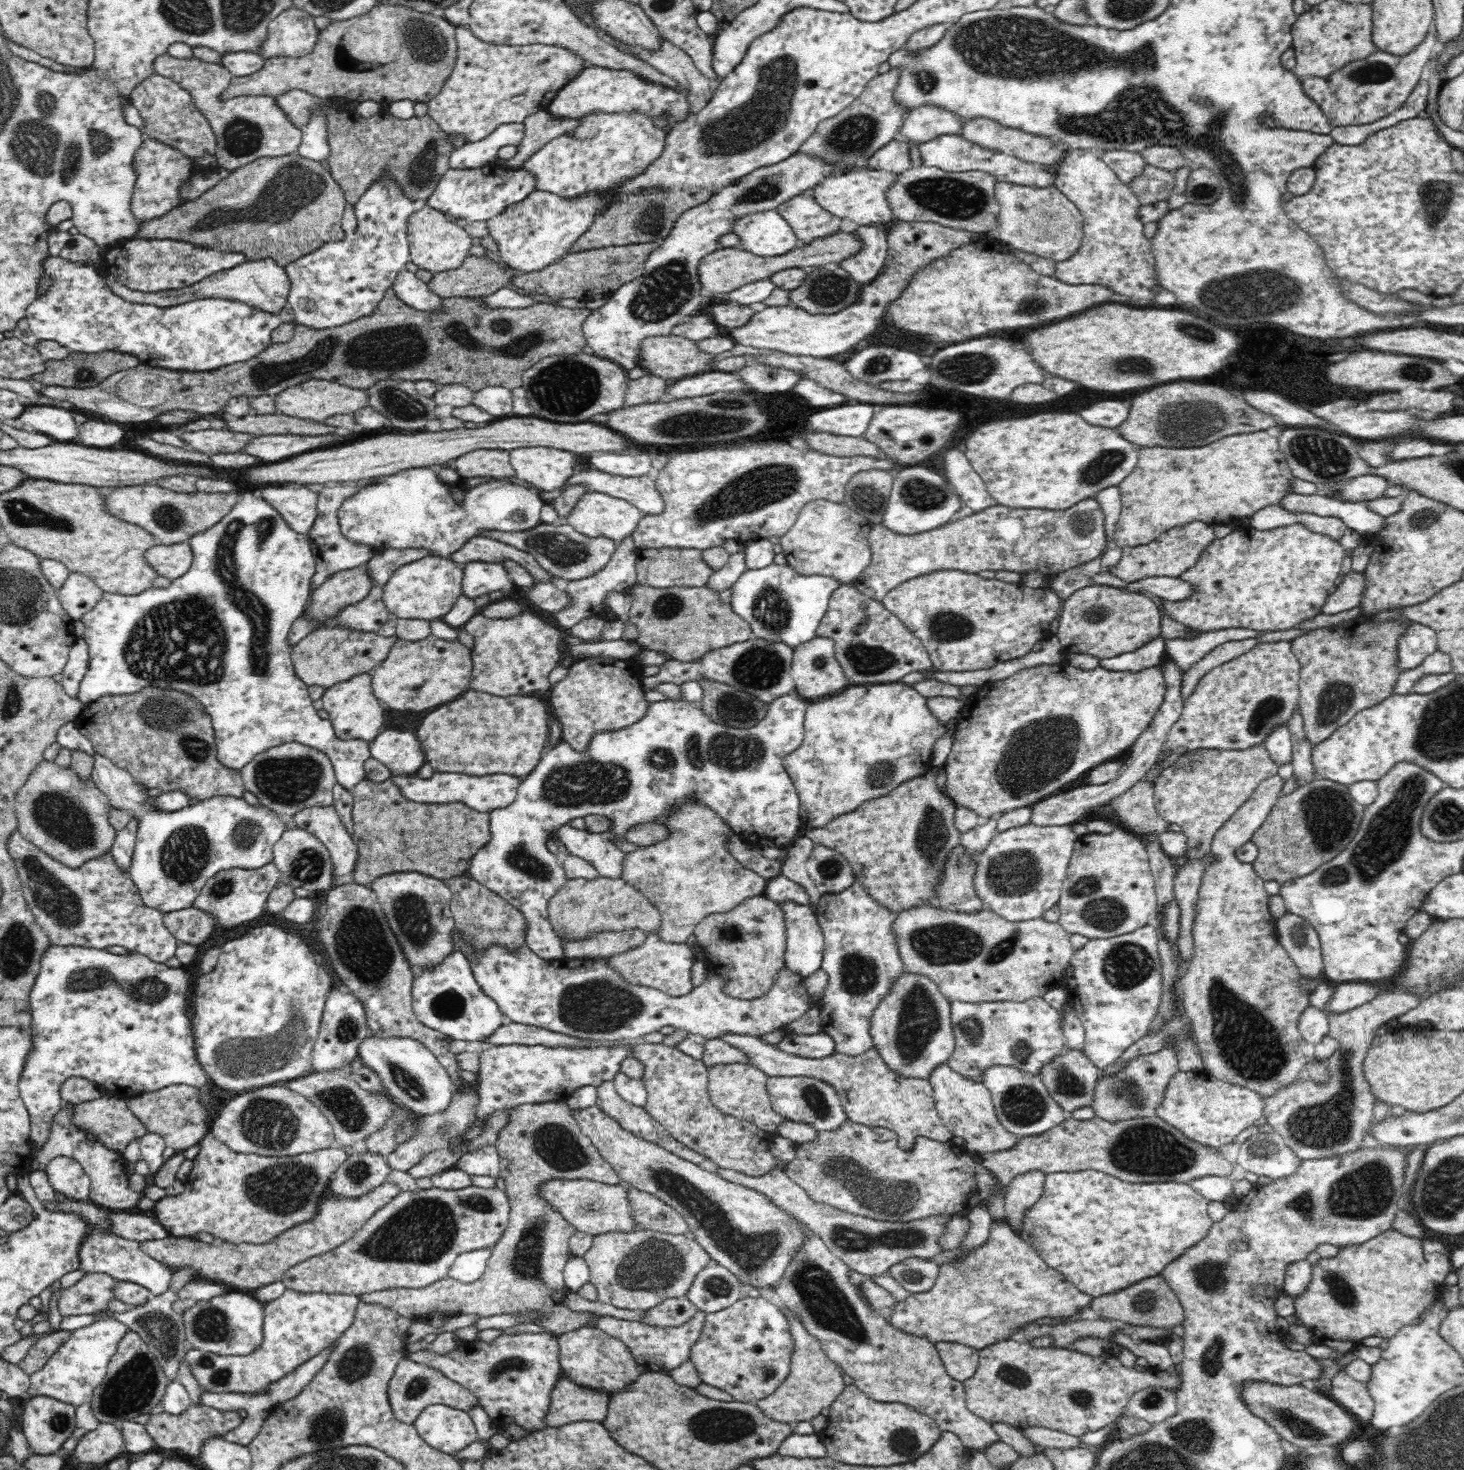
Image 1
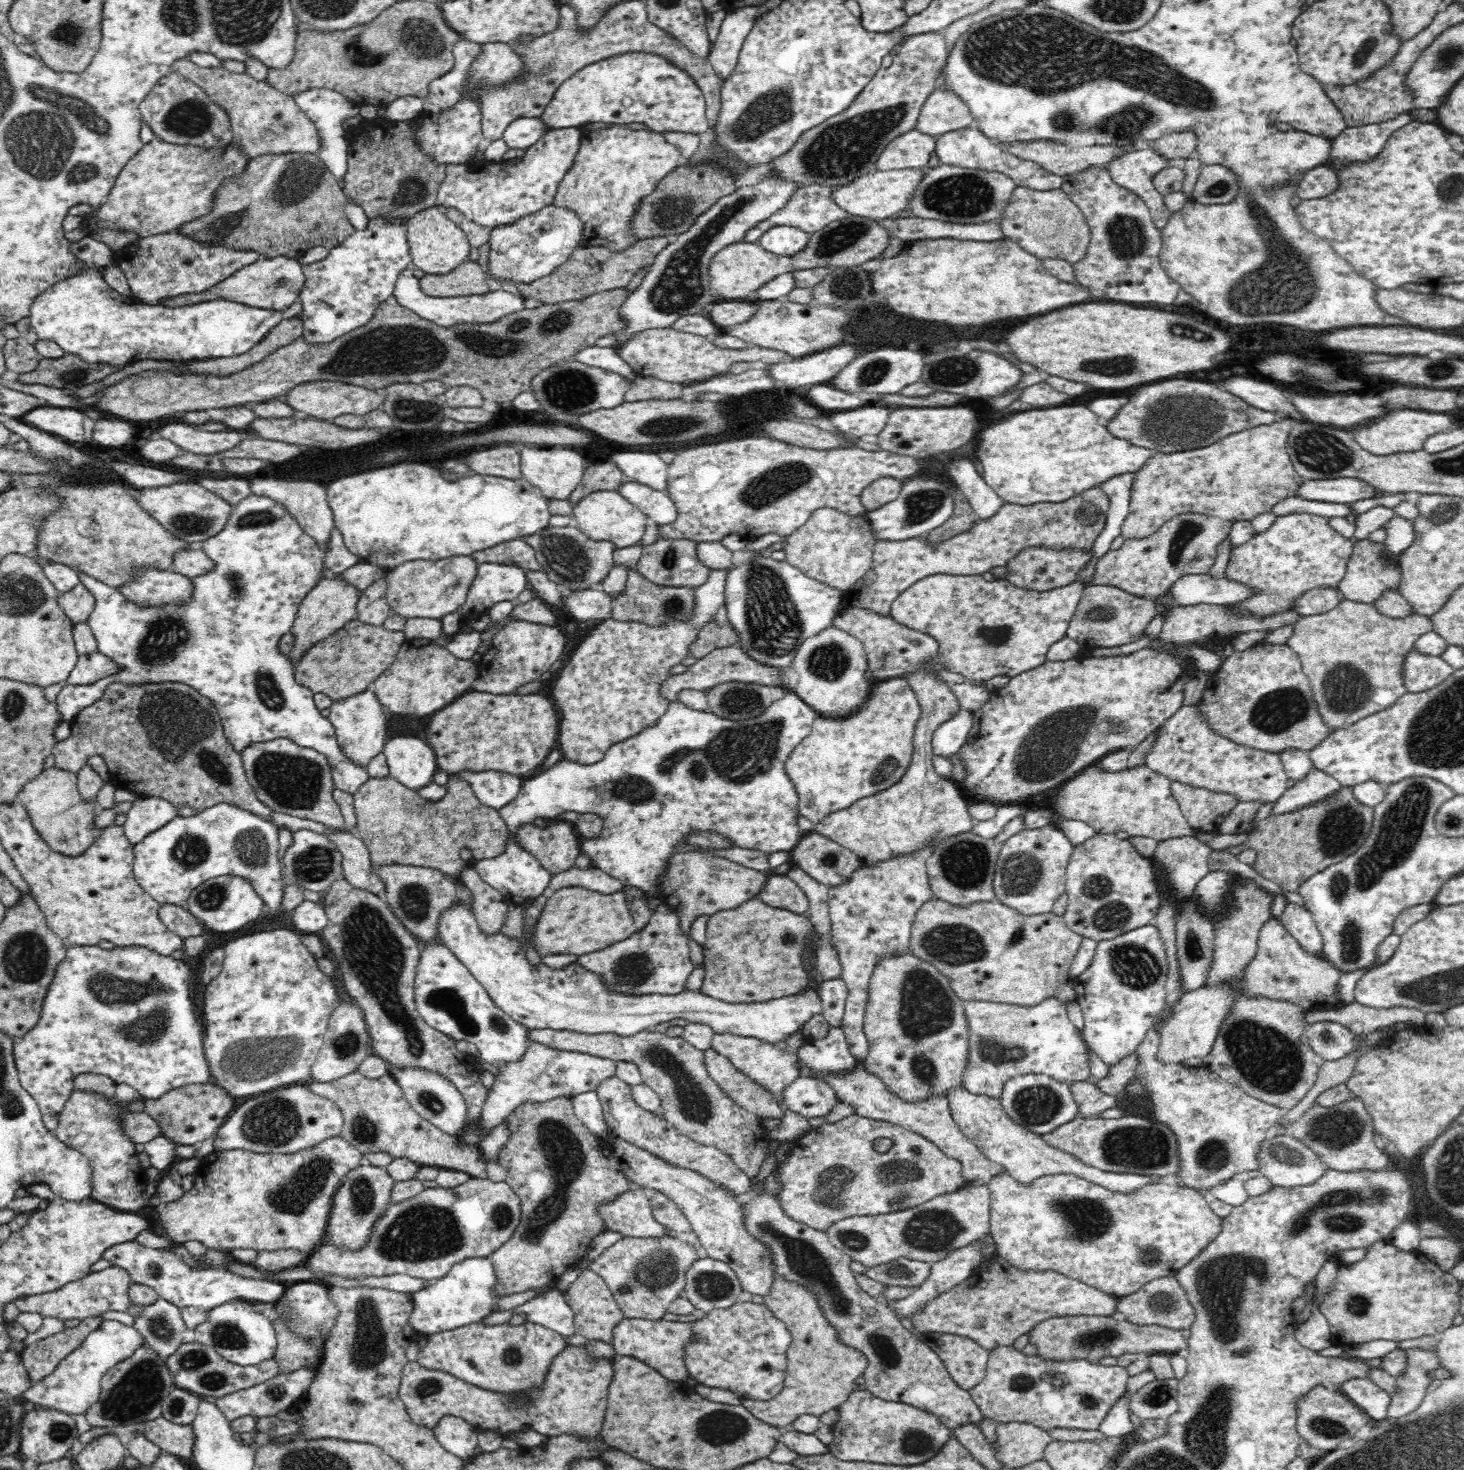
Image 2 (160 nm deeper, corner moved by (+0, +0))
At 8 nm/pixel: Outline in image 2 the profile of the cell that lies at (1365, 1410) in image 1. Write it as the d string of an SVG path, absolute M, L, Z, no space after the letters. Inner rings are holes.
M1355 1378L1343 1382L1340 1390L1366 1413L1370 1421L1382 1421L1388 1418L1391 1394L1376 1386L1371 1380Z

